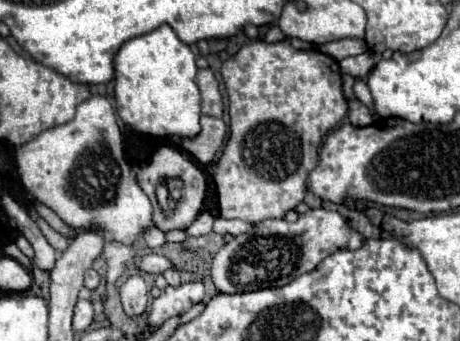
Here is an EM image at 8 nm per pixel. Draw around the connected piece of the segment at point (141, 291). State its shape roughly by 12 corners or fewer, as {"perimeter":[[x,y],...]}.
{"perimeter":[[129,276],[119,288],[123,310],[139,318],[147,308],[147,284]]}

